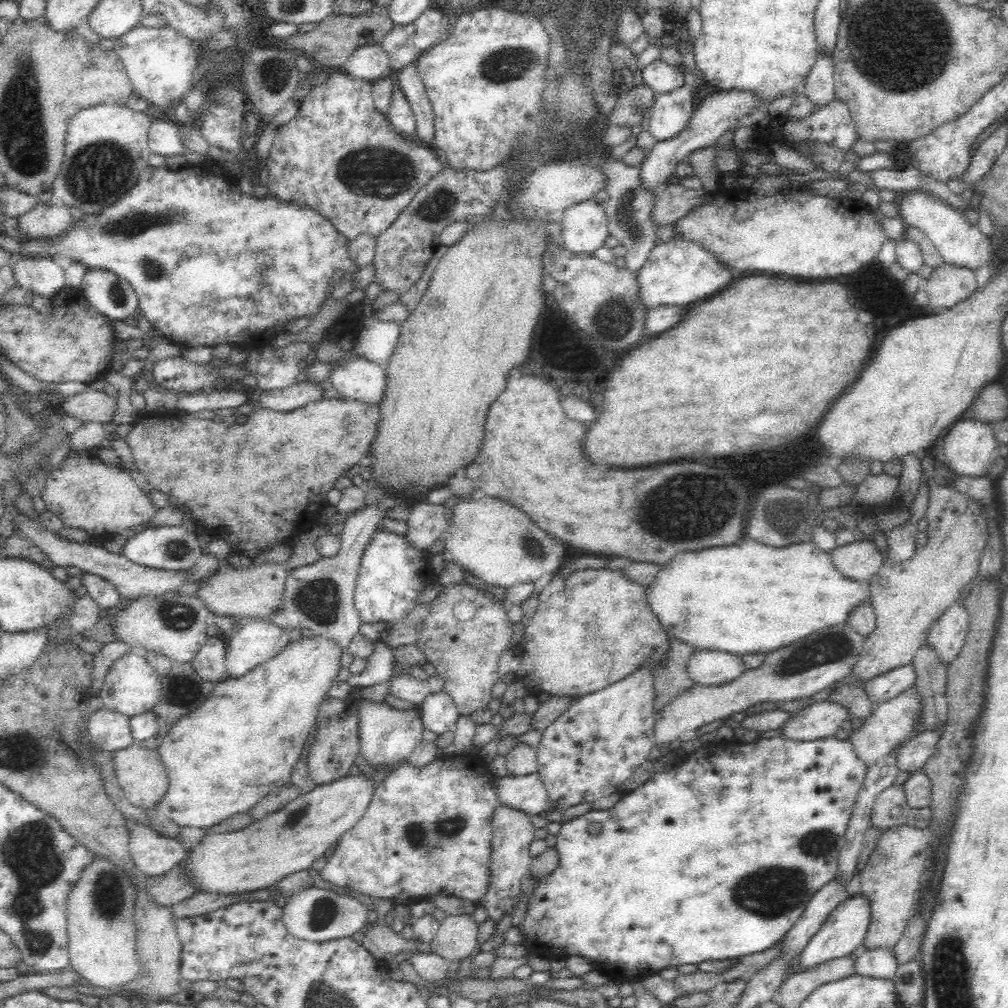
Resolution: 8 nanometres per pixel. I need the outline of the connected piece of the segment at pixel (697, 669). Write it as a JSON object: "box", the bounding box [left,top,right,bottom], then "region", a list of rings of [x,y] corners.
{"box":[687,649,745,686],"region":[[[694,649],[687,666],[689,677],[702,686],[726,684],[745,670],[740,655],[702,649]]]}

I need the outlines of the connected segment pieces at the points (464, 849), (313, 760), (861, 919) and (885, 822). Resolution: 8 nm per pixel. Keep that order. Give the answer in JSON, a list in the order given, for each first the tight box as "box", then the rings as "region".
[{"box":[317,755,499,906],"region":[[[462,755],[443,757],[432,764],[424,767],[416,767],[407,762],[403,762],[388,773],[388,776],[378,784],[374,798],[369,802],[368,810],[364,818],[344,833],[334,848],[334,853],[327,858],[325,867],[317,873],[318,879],[324,885],[329,885],[333,889],[356,890],[370,898],[380,898],[381,900],[392,900],[396,905],[409,906],[409,903],[424,900],[432,894],[444,894],[445,896],[454,896],[462,900],[479,902],[486,898],[490,890],[491,870],[489,870],[489,858],[491,857],[492,847],[492,818],[495,809],[499,806],[499,800],[494,792],[495,778],[490,772],[486,759],[479,755]]]},{"box":[308,682,390,785],"region":[[[390,682],[367,686],[364,692],[351,690],[349,697],[344,700],[330,698],[330,695],[327,695],[320,703],[318,720],[315,724],[318,726],[318,734],[308,752],[308,771],[316,785],[332,783],[351,773],[350,766],[354,766],[354,759],[360,752],[359,720],[356,717],[356,708],[359,708],[360,700],[382,702],[382,698],[388,694],[388,686]]]},{"box":[799,894,871,970],"region":[[[864,894],[850,895],[828,915],[824,924],[799,954],[801,970],[814,968],[818,964],[828,962],[828,960],[849,956],[850,952],[854,952],[860,944],[863,944],[870,921],[871,902],[869,902],[867,896]]]},{"box":[872,784,912,830],"region":[[[893,784],[878,795],[872,810],[872,827],[886,830],[907,825],[912,808],[908,805],[904,785]]]}]

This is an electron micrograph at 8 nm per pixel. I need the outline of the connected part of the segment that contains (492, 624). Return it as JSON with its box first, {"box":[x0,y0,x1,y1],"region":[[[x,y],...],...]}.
{"box":[418,584,512,715],"region":[[[470,584],[447,586],[437,594],[429,615],[424,619],[424,630],[418,634],[418,648],[422,648],[427,662],[435,666],[436,674],[444,679],[443,691],[452,697],[461,715],[470,715],[496,705],[491,692],[500,677],[498,663],[503,652],[511,647],[512,627],[506,618],[505,606],[502,600]]]}

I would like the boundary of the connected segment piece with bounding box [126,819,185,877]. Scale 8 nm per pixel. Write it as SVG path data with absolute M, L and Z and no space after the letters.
M126 819L126 823L132 860L148 877L168 872L184 856L185 850L180 840L167 838L132 820Z

